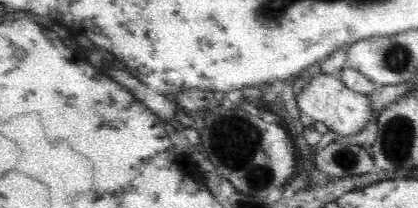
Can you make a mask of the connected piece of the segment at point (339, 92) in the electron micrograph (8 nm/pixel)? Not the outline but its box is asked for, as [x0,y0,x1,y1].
[296,72,372,136]

